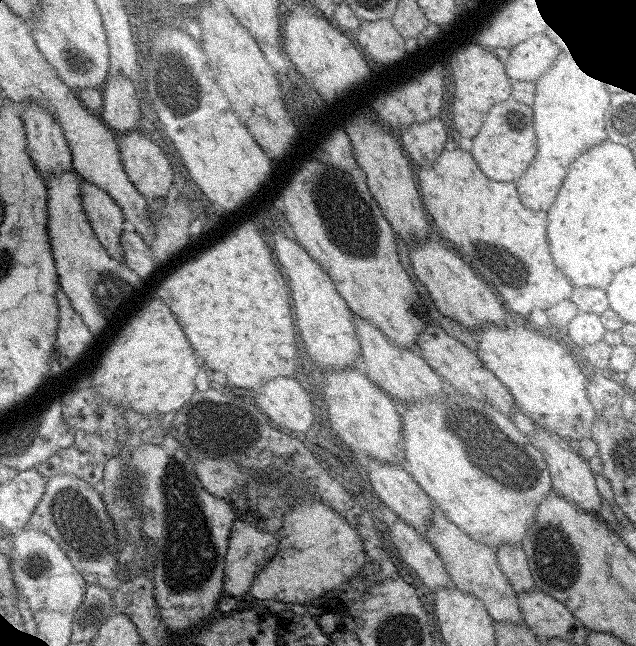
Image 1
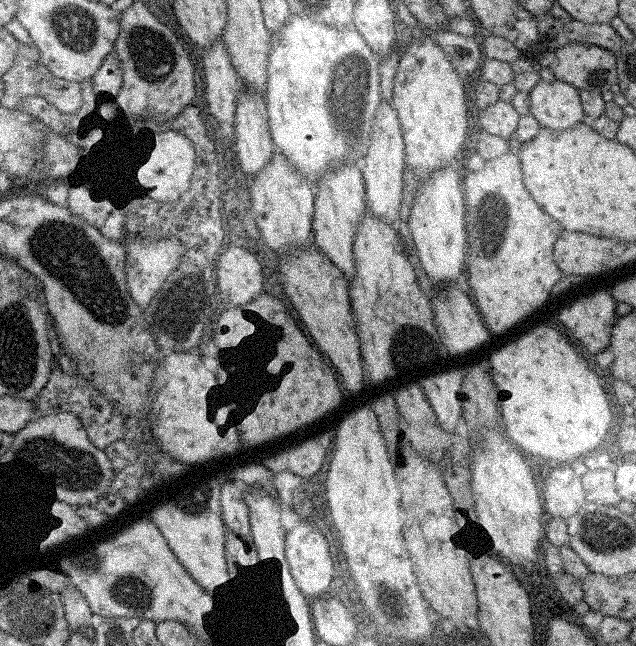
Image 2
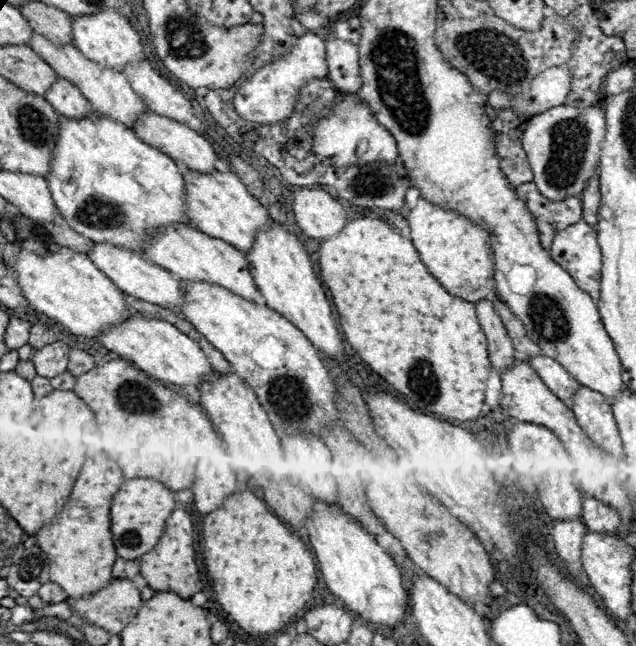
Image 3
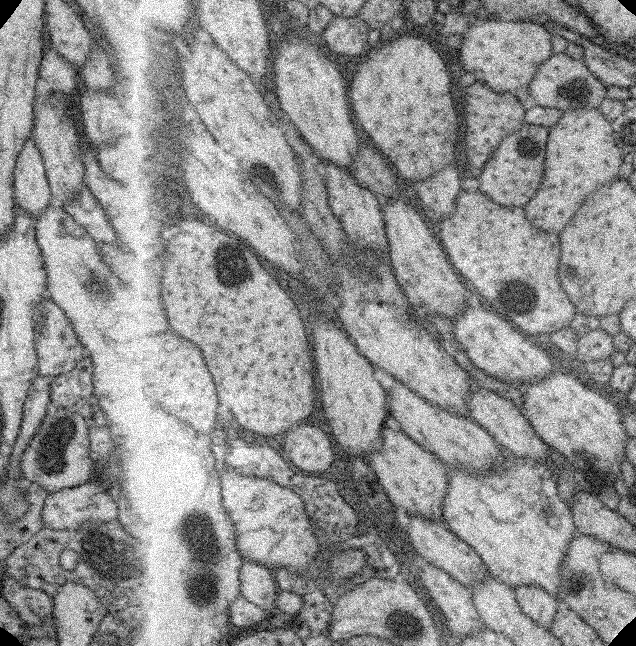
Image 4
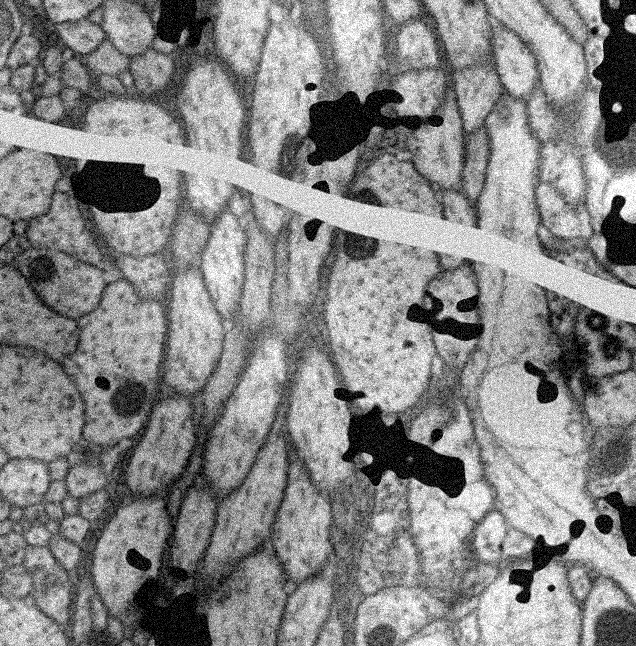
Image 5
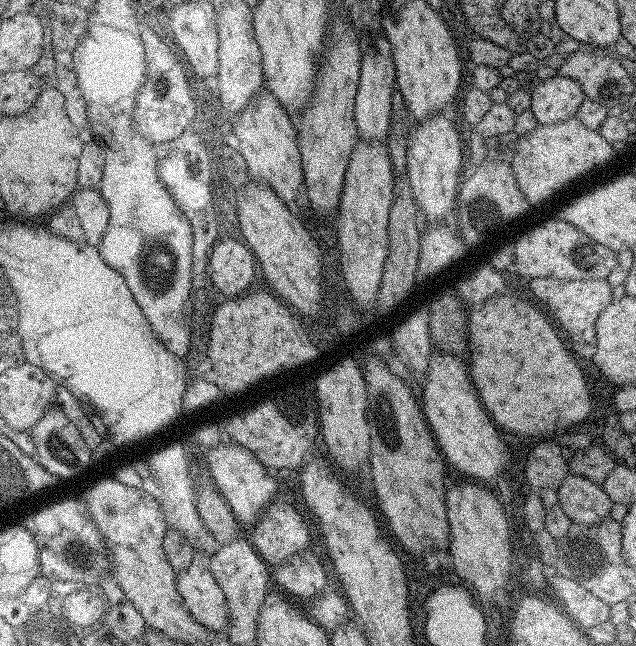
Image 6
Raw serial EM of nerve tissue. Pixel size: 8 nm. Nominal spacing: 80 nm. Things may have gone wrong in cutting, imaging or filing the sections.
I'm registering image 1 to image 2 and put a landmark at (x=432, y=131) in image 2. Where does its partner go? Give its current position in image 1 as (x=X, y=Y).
(x=531, y=372)

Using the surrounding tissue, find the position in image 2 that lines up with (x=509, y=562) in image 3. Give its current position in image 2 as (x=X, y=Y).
(x=411, y=609)

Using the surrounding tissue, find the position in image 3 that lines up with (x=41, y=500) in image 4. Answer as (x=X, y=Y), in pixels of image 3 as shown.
(x=569, y=96)

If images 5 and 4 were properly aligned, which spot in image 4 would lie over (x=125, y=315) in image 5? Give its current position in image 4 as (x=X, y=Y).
(x=479, y=229)

